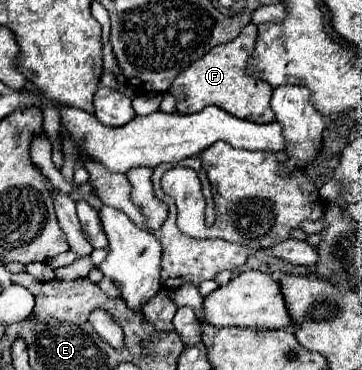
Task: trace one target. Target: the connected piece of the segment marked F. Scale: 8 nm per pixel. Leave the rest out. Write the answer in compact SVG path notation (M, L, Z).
M248 23L238 33L236 39L212 47L204 57L200 57L188 69L184 69L168 89L168 93L176 97L176 111L198 113L208 105L216 105L240 119L248 119L254 123L272 123L274 121L274 113L270 109L272 87L266 81L246 75L246 61L252 55L256 35L258 35L256 25Z

